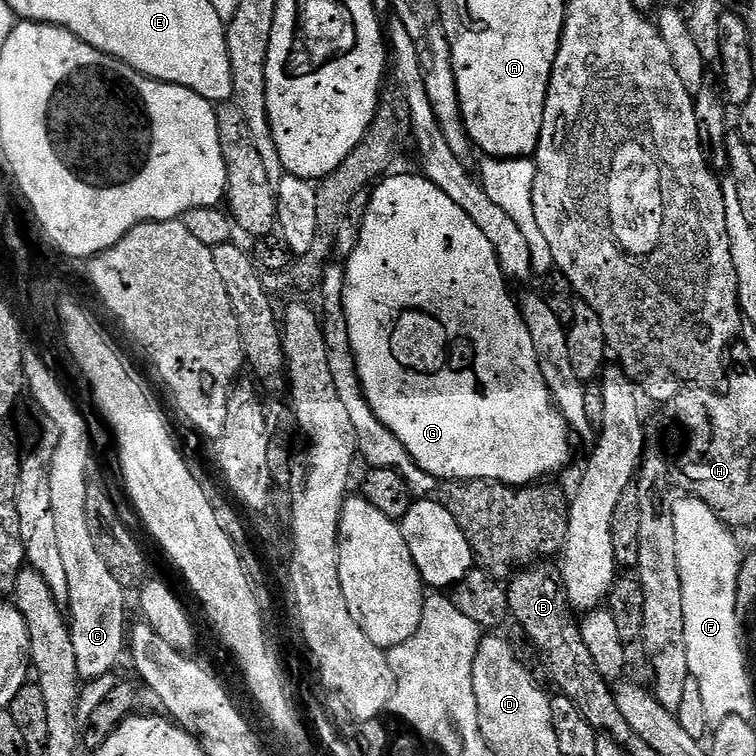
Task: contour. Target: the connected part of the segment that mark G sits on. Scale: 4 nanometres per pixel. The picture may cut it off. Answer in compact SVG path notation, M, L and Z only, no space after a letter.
M389 175L376 185L364 214L364 223L360 225L359 241L346 260L348 286L342 311L349 325L348 333L356 355L364 396L377 418L395 434L402 446L406 446L416 465L436 477L437 481L497 480L499 484L517 486L531 486L543 481L543 476L552 476L567 466L572 456L573 437L564 416L552 401L548 383L536 357L534 338L520 312L517 297L512 297L508 289L510 284L500 269L494 246L476 225L474 218L470 218L470 214L466 214L466 210L462 210L462 206L450 198L450 194L442 194L442 190L438 190L438 186L434 186L434 182L430 182L427 176L396 175Z

